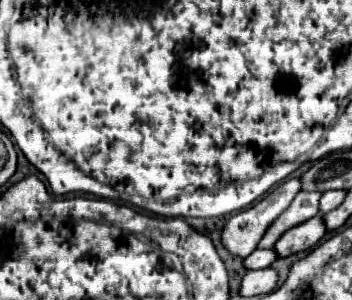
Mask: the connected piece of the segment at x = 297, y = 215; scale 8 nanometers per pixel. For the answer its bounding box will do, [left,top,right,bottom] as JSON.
[258,192,322,248]

